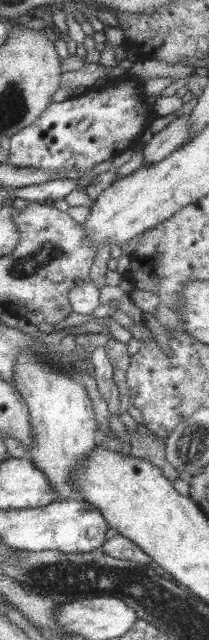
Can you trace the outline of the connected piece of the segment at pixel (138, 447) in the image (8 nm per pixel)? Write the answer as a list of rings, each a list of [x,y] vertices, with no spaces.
[[[142,421],[135,429],[127,428],[130,434],[131,456],[145,458],[159,466],[174,482],[179,479],[178,469],[168,460],[166,440],[155,435]]]

